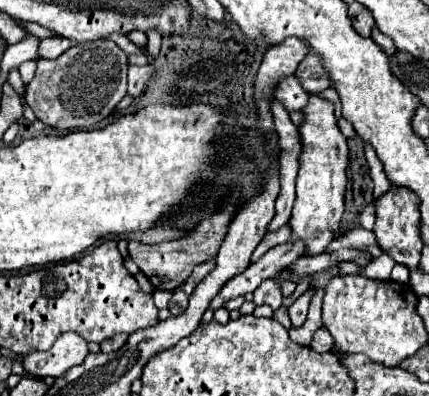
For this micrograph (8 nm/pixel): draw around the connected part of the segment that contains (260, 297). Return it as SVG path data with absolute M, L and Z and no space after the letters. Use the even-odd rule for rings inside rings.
M266 280L258 286L258 290L254 292L254 304L268 304L272 306L272 310L278 310L282 304L282 292L280 292L280 284L274 280Z

